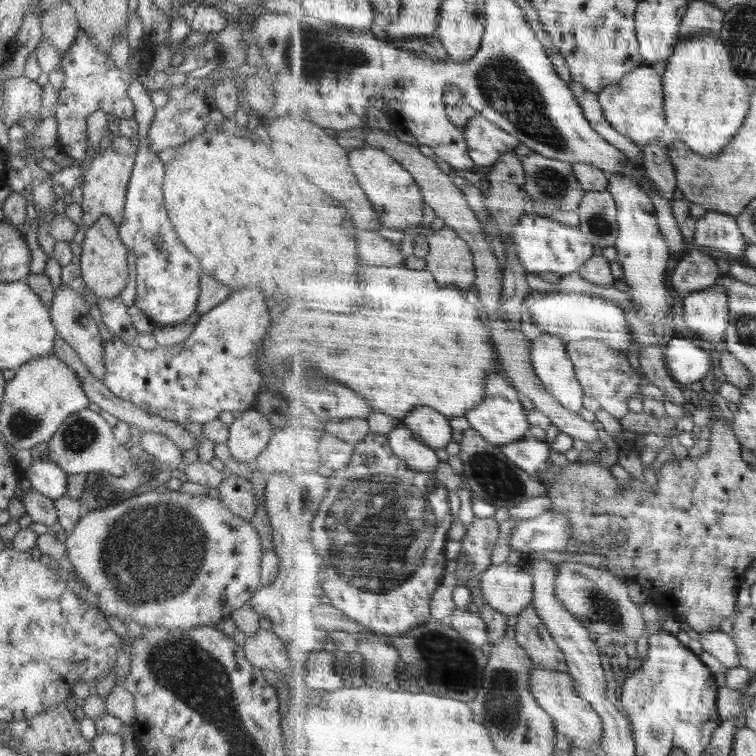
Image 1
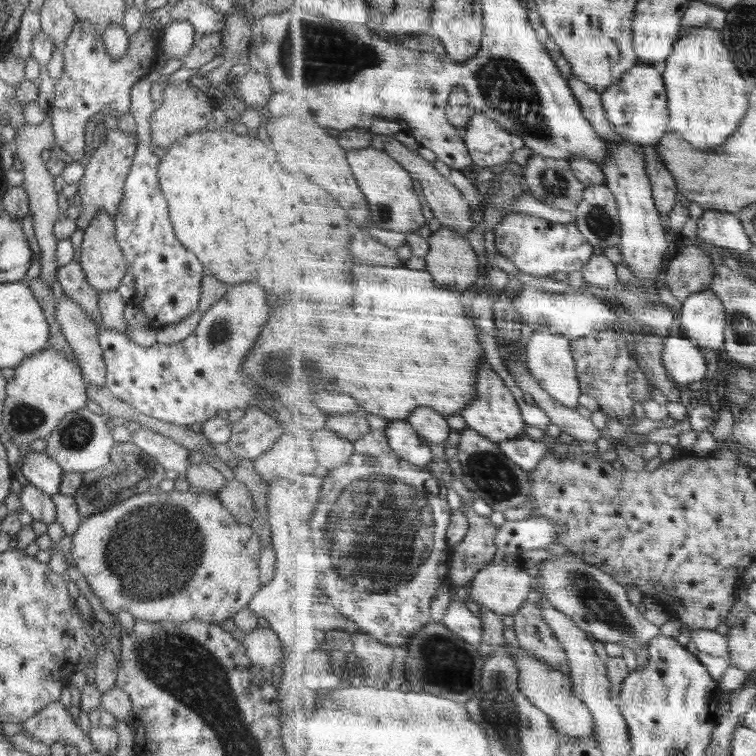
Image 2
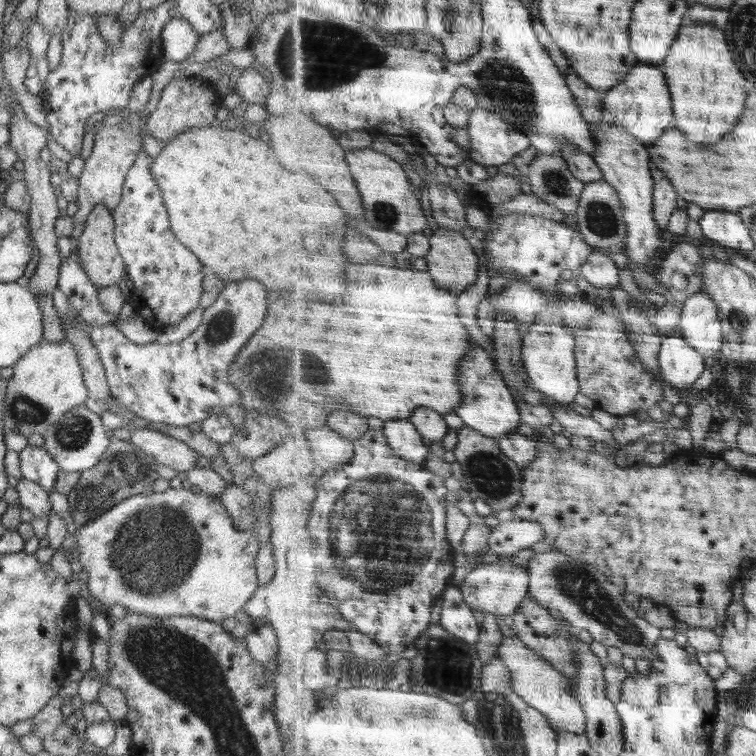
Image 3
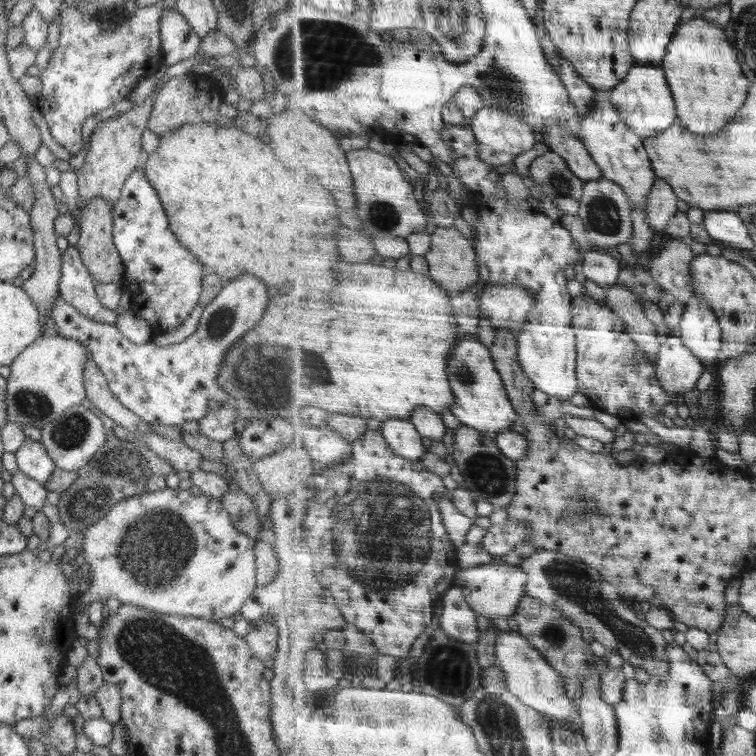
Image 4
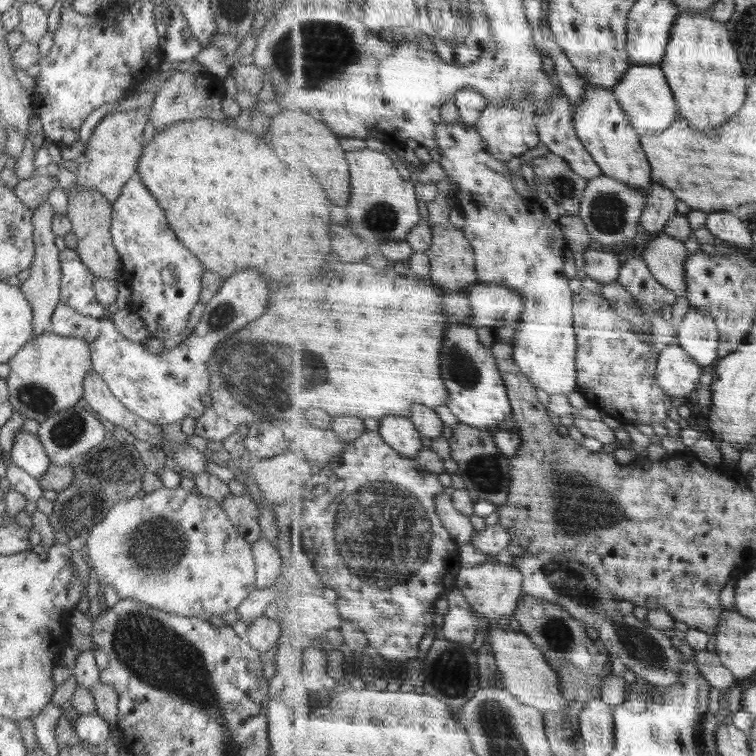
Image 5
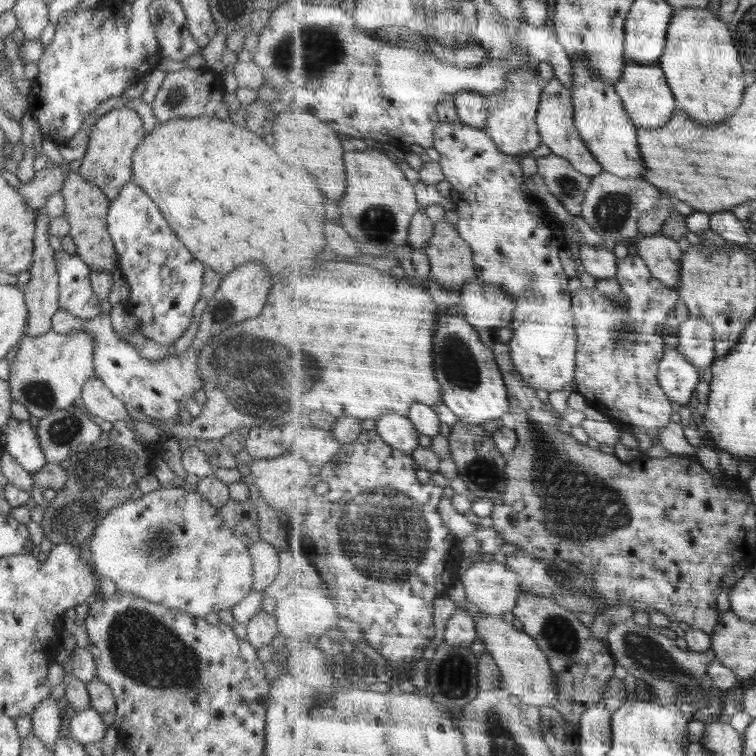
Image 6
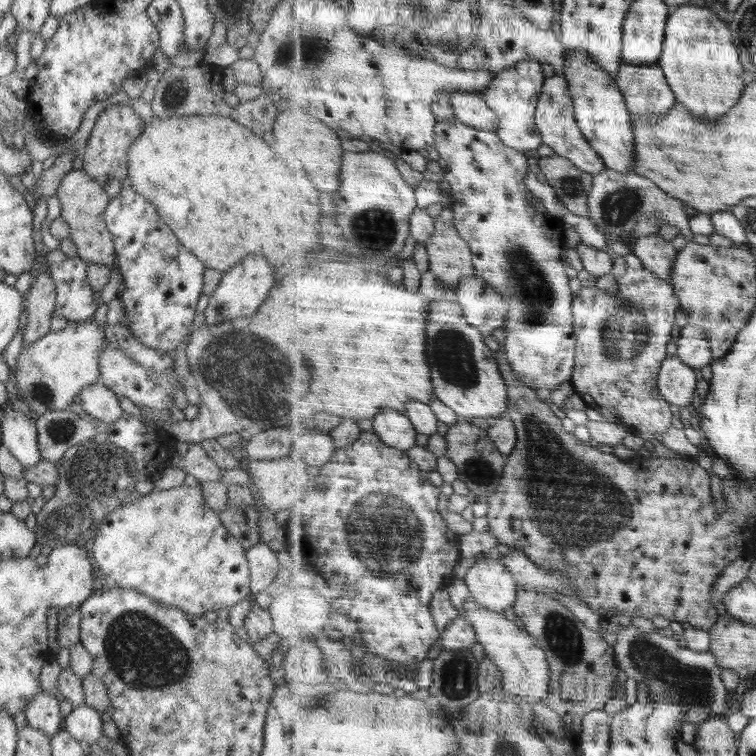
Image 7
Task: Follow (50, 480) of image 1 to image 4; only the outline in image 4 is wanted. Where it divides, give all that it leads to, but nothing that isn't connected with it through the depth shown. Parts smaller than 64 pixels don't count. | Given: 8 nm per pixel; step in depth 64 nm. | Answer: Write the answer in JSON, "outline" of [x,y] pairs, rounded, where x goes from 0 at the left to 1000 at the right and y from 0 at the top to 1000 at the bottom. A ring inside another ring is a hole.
{"outline":[[[36,581],[32,589],[21,595],[20,603],[25,622],[54,642],[66,635],[71,619],[75,618],[53,583]]]}

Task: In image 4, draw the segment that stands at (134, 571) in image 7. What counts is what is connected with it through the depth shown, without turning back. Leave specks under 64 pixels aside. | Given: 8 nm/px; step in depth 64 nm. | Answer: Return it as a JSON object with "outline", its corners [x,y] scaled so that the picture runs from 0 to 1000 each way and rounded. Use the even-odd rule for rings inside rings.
{"outline":[[[221,643],[213,649],[201,651],[193,656],[175,656],[156,664],[135,687],[114,698],[111,713],[108,714],[110,722],[106,726],[106,741],[115,743],[116,749],[119,749],[120,770],[115,782],[123,796],[153,791],[153,794],[159,794],[160,799],[175,799],[175,802],[183,802],[183,804],[190,804],[190,807],[198,810],[241,816],[257,815],[288,824],[294,817],[304,817],[312,810],[316,810],[317,804],[323,802],[325,791],[333,788],[333,783],[340,776],[336,735],[339,717],[340,712],[329,710],[308,694],[306,683],[295,672],[294,661],[266,655],[257,647],[228,647]]]}

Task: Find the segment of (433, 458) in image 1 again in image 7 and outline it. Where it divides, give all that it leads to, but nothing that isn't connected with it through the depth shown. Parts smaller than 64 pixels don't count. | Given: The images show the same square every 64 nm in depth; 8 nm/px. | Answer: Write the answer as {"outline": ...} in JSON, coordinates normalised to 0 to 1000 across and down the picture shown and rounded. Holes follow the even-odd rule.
{"outline":[[[515,541],[496,550],[493,567],[511,587],[533,597],[553,590],[553,574],[557,574],[538,546]]]}

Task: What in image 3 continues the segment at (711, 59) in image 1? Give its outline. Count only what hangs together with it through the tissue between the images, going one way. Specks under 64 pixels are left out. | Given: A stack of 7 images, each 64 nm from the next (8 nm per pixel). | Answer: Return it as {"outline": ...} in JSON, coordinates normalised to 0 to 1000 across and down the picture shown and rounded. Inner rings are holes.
{"outline":[[[929,30],[906,34],[877,90],[890,122],[889,146],[897,148],[889,169],[899,169],[921,190],[950,190],[981,159],[979,151],[989,140],[989,106],[971,82],[958,40]]]}

